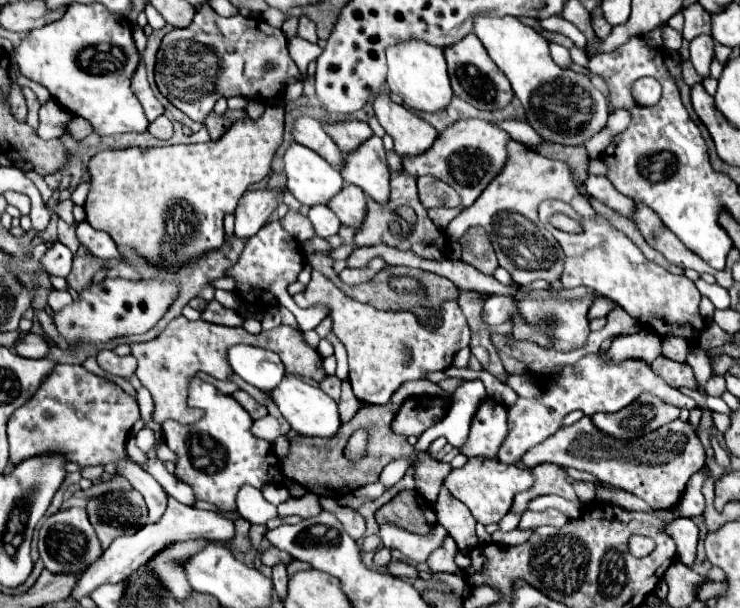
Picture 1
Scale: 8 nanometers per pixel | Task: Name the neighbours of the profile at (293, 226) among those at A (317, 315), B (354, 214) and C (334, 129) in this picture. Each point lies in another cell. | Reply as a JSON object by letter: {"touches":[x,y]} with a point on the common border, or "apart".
{"A":{"touches":[288,232]},"B":"apart","C":"apart"}

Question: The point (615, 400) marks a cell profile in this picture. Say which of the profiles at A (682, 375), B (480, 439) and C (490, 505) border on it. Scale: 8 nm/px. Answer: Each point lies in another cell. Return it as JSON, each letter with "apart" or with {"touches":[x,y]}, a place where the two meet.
{"A":{"touches":[659,375]},"B":{"touches":[505,433]},"C":{"touches":[505,462]}}

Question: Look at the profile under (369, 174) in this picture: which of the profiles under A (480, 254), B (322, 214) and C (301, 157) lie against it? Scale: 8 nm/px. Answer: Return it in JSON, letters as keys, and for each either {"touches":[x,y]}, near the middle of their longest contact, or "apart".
{"A":"apart","B":"apart","C":{"touches":[341,175]}}

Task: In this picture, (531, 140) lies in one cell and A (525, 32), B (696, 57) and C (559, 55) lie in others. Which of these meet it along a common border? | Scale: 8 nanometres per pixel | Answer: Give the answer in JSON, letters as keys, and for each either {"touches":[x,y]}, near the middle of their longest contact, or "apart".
{"A":{"touches":[533,129]},"B":"apart","C":"apart"}

